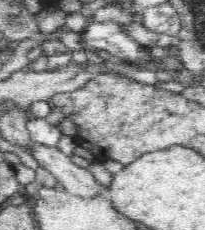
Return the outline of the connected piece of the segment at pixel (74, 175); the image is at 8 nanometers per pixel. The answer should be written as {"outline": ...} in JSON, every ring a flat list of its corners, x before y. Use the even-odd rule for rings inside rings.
{"outline":[[31,143,32,155,38,165,57,178,61,187,81,198,94,197,99,193,107,195,109,187,103,186,87,168,75,165,68,155,56,146]]}

